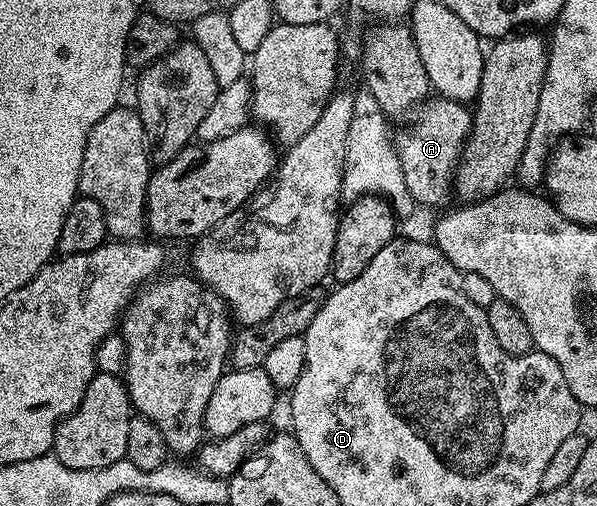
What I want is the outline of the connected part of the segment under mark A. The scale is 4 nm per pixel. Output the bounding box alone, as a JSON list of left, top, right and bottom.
[395,98,473,205]

